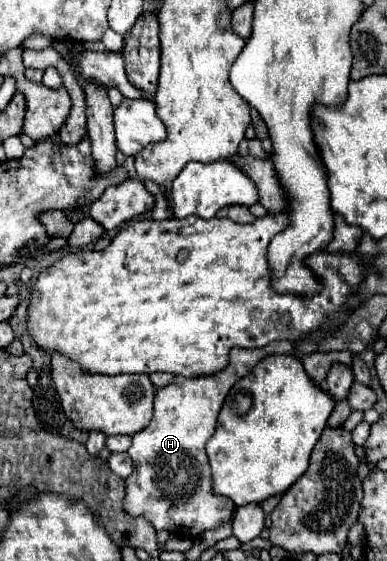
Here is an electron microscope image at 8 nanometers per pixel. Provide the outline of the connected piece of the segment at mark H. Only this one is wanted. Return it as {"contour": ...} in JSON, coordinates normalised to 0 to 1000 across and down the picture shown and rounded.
{"contour":[[[708,608],[708,611],[698,611],[693,619],[677,619],[677,622],[599,622],[594,626],[594,651],[574,665],[558,665],[548,672],[491,672],[491,676],[455,668],[450,683],[403,697],[393,750],[382,754],[382,761],[372,761],[351,775],[341,775],[341,793],[331,800],[331,811],[346,825],[346,840],[326,854],[320,911],[331,918],[382,925],[398,936],[398,943],[429,943],[429,947],[439,947],[460,957],[496,957],[496,961],[599,922],[605,897],[589,886],[558,886],[548,879],[548,847],[543,847],[527,793],[553,775],[563,736],[574,729],[574,718],[579,718],[589,697],[625,672],[625,668],[610,665],[610,647],[641,643],[641,661],[651,661],[656,651],[682,633],[703,633],[703,629],[760,629],[760,611]]]}

